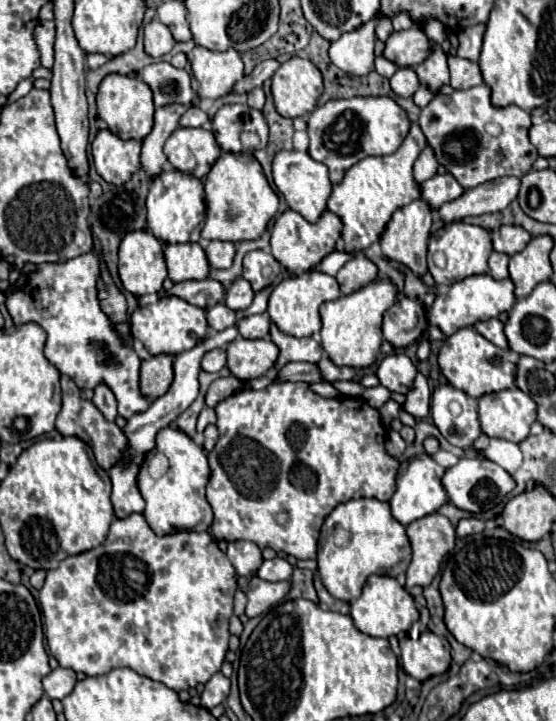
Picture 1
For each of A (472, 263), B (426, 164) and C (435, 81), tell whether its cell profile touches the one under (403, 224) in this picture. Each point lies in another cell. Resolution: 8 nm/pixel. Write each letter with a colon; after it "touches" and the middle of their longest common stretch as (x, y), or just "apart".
A: touches (427, 252)
B: apart
C: apart

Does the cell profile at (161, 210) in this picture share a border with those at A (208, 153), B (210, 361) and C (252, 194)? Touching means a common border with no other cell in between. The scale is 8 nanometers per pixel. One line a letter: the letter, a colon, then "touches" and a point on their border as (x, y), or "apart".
A: touches (186, 172)
B: apart
C: touches (205, 209)

